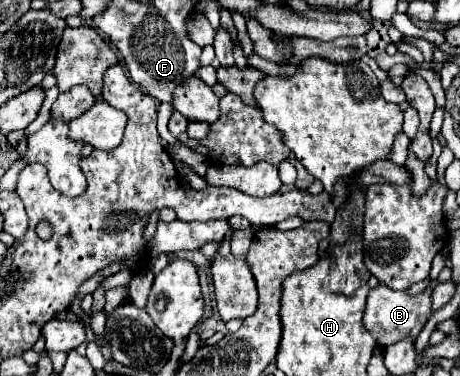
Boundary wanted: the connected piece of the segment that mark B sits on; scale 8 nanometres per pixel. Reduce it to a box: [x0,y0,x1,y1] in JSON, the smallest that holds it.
[363,283,433,347]

